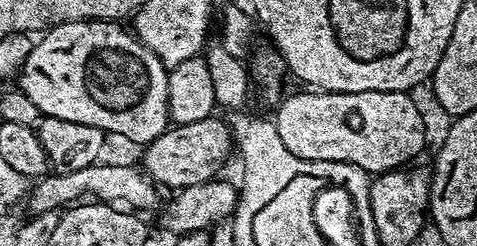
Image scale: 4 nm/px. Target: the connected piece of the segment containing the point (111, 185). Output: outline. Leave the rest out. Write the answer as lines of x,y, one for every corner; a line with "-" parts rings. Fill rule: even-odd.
96,164
68,174
51,172
44,177
40,177
32,185
30,193
25,198
25,205
27,204
26,213
33,215
49,212
63,205
74,203
77,199
80,199
77,197
83,193
91,194
87,196
103,204
126,204
136,211
143,212
146,206
154,204
155,190
157,191
156,183
152,182
142,169
135,166
105,167
-
123,202
128,202
128,204

